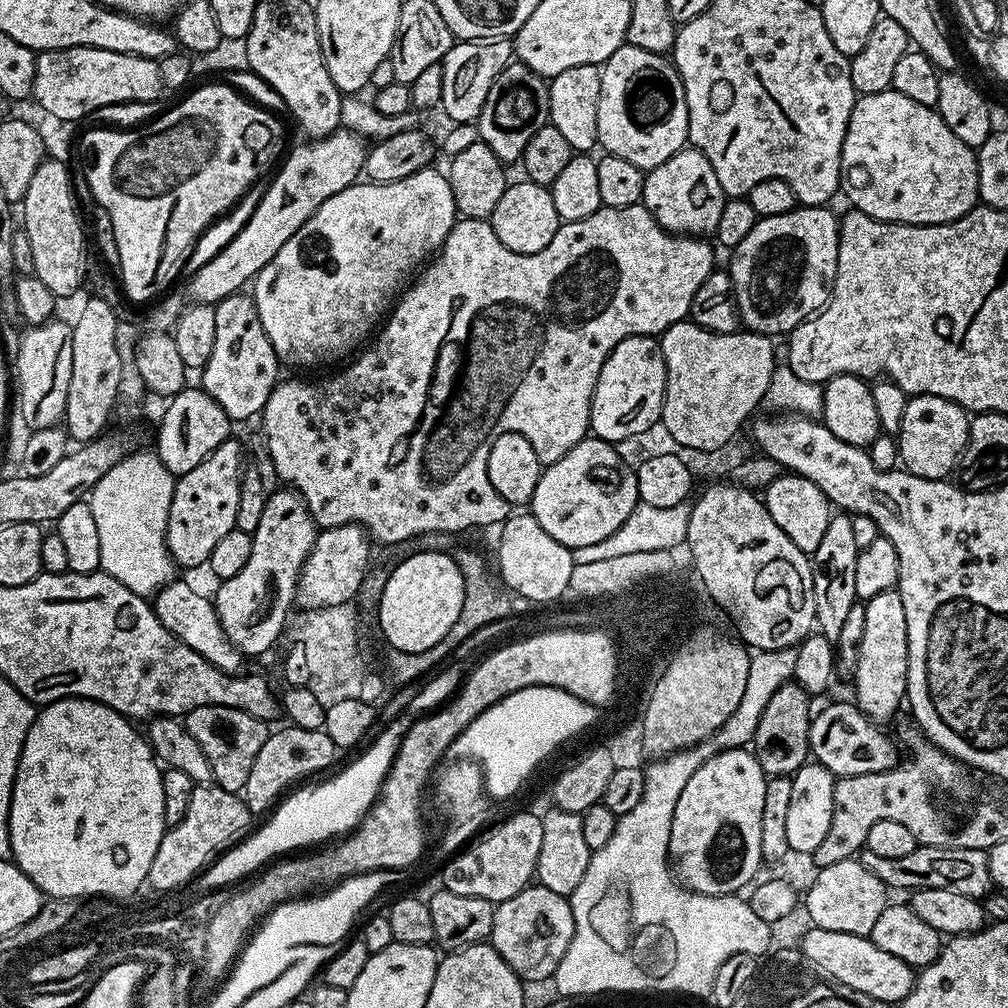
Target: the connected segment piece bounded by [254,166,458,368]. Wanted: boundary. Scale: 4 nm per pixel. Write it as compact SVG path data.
M436 166L389 184L357 182L334 194L334 198L326 198L254 281L258 318L262 318L262 330L266 330L266 338L270 338L270 346L274 346L281 365L312 368L346 355L351 348L359 349L377 331L390 305L401 295L417 269L440 251L457 219L450 182Z

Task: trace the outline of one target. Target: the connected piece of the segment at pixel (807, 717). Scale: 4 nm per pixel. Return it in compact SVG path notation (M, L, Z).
M795 682L783 684L774 690L774 698L766 702L766 710L762 710L762 718L758 718L758 730L753 733L751 743L756 761L762 766L765 776L792 776L802 765L809 763L808 731L814 708L808 703L808 693Z

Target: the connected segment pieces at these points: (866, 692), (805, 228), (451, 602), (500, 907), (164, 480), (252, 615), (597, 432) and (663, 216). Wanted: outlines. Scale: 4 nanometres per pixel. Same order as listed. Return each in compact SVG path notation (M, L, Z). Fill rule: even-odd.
M899 591L883 592L870 598L864 604L866 626L862 626L862 642L858 646L856 659L856 697L854 703L869 720L885 722L895 714L906 700L908 691L908 635L906 634L906 609L902 607L902 598Z
M797 206L786 214L759 217L753 229L731 249L732 261L726 271L732 279L736 315L747 331L783 337L827 304L840 245L840 220L830 209Z
M426 552L405 555L401 564L388 573L388 581L382 590L378 605L380 632L393 645L395 651L416 652L429 650L436 643L444 643L451 637L451 627L462 612L464 575L458 570L455 559L447 552Z
M536 882L514 894L514 898L506 898L496 905L490 943L494 950L498 950L500 957L514 969L521 981L529 982L528 980L544 980L547 976L548 979L555 977L558 962L562 962L573 934L574 914L569 897L554 894L554 890L546 890Z
M136 450L133 451L131 456L127 456L122 462L118 462L118 466L114 466L106 474L102 474L102 478L98 478L96 485L90 489L92 513L94 514L94 522L98 526L98 547L102 549L102 558L100 559L101 569L107 572L109 576L113 576L118 582L122 582L122 586L134 590L134 594L145 598L155 597L157 592L167 588L178 572L177 565L174 563L171 554L168 553L168 544L164 540L166 538L168 519L170 518L170 502L174 498L176 481L177 477L173 476L170 470L166 470L166 466L160 461L155 451L148 450L148 452L140 452L140 450Z
M284 486L281 487L281 492L273 491L266 502L266 510L262 510L262 522L258 522L258 530L252 532L252 549L250 550L250 559L246 561L246 566L242 566L242 570L238 570L238 574L234 574L234 578L229 580L219 581L216 596L214 595L214 603L216 606L216 613L222 622L222 630L226 630L226 638L230 638L230 642L237 650L240 651L241 657L248 658L248 656L260 656L263 652L268 652L276 644L276 639L284 632L284 623L288 620L288 611L293 611L296 603L296 587L300 581L300 571L306 562L306 558L310 554L310 550L316 541L316 533L318 525L314 517L310 514L310 510L306 506L306 502L300 496L299 492Z
M631 336L618 342L618 346L614 346L614 350L606 358L594 386L590 428L595 439L617 442L616 440L628 440L631 436L632 439L639 438L650 426L660 422L664 415L664 387L667 377L668 368L664 364L664 355L657 337Z
M691 146L666 158L662 166L651 169L644 177L644 199L646 209L667 232L681 236L707 237L715 233L719 219L722 217L726 197L714 166ZM708 232L708 233L707 233Z

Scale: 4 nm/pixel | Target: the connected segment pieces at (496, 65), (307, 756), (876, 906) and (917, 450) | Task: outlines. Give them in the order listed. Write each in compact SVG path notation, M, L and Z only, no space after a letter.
M501 38L498 40L462 40L453 43L450 51L443 58L444 73L442 74L442 98L440 108L449 116L450 121L456 124L471 124L479 121L480 111L486 102L486 94L490 94L490 86L494 86L494 78L507 64L513 63L514 44L511 39Z
M283 727L277 732L276 729L269 731L262 750L258 750L258 758L254 758L254 767L250 770L250 778L242 793L245 806L253 814L267 813L289 789L303 781L300 780L303 776L312 776L330 767L338 755L336 744L323 730Z
M853 858L821 868L814 884L807 889L802 904L815 927L871 937L878 914L882 914L882 910L890 903L888 896L890 892L884 883L873 872L866 870L859 859Z
M913 396L907 401L898 435L899 463L915 476L943 480L953 475L968 444L970 416L960 405L937 396Z

